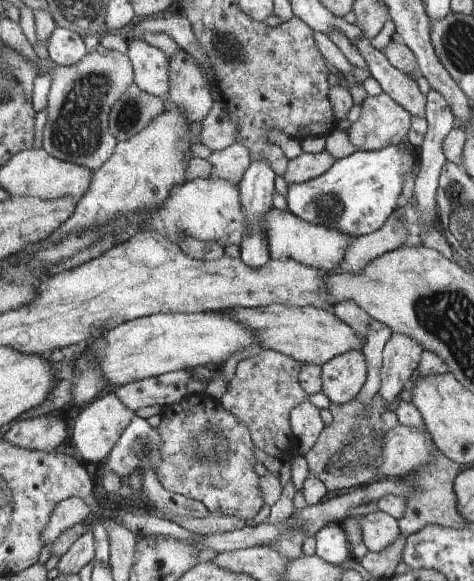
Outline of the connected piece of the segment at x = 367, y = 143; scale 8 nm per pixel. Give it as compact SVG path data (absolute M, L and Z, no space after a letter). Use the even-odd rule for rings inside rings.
M386 92L368 95L358 109L360 116L347 133L359 151L382 150L407 140L411 116Z

